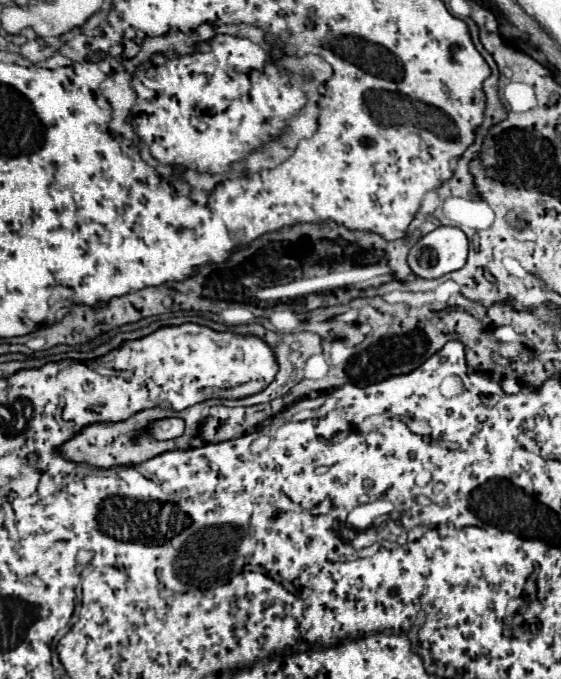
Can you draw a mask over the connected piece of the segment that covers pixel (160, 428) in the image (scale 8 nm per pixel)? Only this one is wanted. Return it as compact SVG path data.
M166 418L166 420L158 420L152 424L150 432L158 438L158 440L172 440L184 434L184 422L180 418Z

